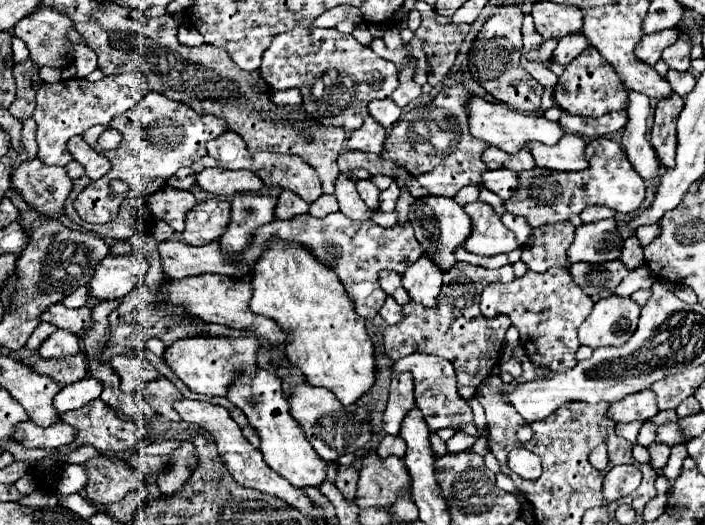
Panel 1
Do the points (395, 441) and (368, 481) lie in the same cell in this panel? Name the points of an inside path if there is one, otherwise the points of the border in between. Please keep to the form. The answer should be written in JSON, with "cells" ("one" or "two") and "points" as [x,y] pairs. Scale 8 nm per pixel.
{"cells":"two","points":[[376,451],[376,455],[379,456],[381,460],[386,460],[387,458],[389,458],[389,456],[398,456],[399,458],[403,459]]}

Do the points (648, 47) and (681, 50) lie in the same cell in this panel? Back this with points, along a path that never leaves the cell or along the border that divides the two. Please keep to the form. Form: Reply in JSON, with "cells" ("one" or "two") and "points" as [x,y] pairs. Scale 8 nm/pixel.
{"cells":"two","points":[[662,59],[663,50],[677,42],[679,37],[679,28]]}

